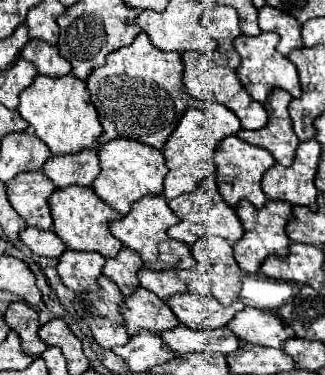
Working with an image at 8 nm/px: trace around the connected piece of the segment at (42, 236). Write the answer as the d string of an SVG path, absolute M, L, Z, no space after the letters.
M27 226L21 234L19 234L21 242L25 246L31 248L33 254L39 256L47 256L47 258L59 258L59 254L67 248L61 238L57 238L57 234L53 230L41 230L41 228L33 228Z

